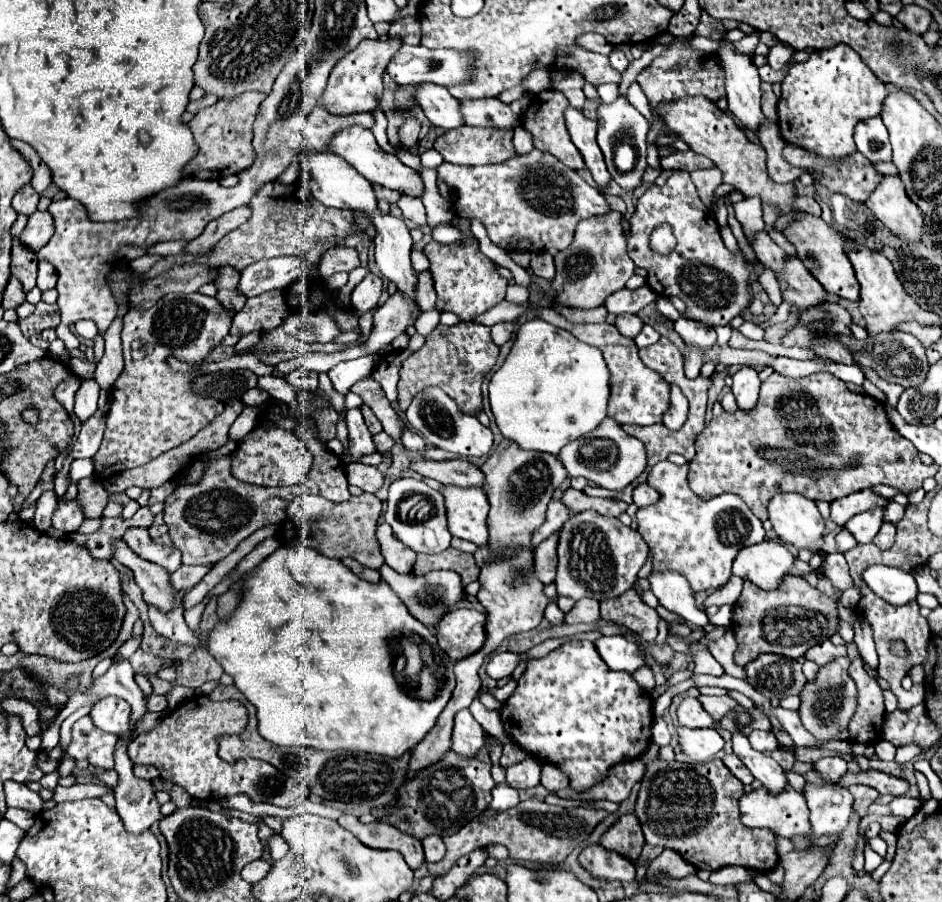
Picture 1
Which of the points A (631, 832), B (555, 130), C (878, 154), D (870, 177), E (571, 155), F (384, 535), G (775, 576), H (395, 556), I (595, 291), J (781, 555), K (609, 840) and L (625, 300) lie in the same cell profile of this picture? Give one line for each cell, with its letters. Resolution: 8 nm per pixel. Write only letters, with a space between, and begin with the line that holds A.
A K
B E
C
D
F H
G J
I
L

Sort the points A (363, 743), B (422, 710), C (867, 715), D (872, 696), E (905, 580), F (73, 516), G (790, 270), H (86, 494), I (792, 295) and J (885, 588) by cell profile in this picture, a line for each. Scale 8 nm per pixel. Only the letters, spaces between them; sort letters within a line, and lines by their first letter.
A B
C D
E J
F
G I
H

